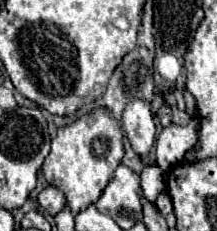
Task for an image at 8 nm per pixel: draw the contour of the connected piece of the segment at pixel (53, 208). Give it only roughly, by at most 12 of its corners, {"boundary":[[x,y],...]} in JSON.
{"boundary":[[55,187],[37,195],[39,207],[57,215],[65,207],[65,195]]}

